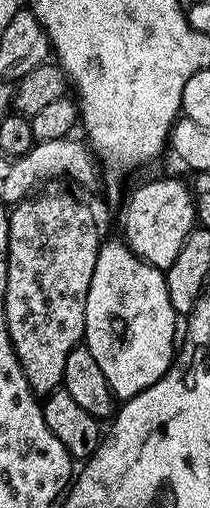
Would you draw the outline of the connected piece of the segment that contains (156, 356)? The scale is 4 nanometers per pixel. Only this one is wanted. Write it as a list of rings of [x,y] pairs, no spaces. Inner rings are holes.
[[[104,239],[99,246],[97,266],[93,266],[93,282],[89,282],[83,334],[89,354],[97,358],[97,366],[101,366],[105,382],[109,382],[111,393],[120,401],[126,402],[141,394],[171,369],[171,362],[177,351],[175,319],[177,313],[169,302],[166,275],[136,256],[122,239]]]

